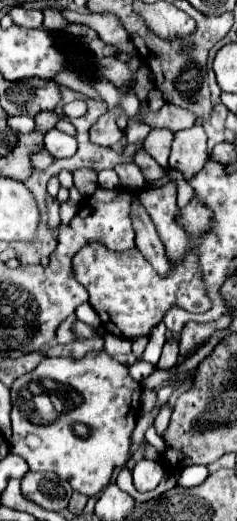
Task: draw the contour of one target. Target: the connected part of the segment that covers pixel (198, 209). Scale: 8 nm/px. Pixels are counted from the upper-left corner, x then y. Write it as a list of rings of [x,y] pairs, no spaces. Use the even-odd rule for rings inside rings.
[[[195,198],[181,210],[181,214],[183,214],[185,226],[187,226],[191,232],[203,232],[203,230],[207,230],[209,224],[211,224],[211,212],[209,212],[203,204],[195,202]]]

